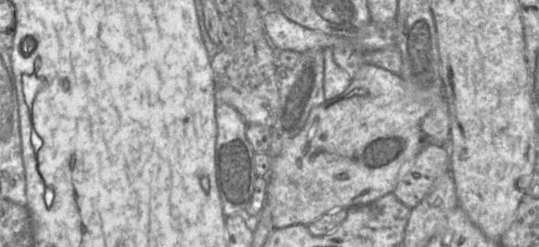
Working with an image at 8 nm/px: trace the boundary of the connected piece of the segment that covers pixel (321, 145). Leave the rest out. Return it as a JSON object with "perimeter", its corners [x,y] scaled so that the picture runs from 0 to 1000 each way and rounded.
{"perimeter":[[[675,259],[651,320],[647,352],[633,385],[603,405],[581,437],[571,470],[566,510],[557,538],[510,640],[501,640],[501,700],[495,721],[495,773],[492,830],[501,838],[505,903],[510,927],[540,911],[562,907],[573,915],[601,866],[631,842],[655,842],[685,826],[699,806],[731,777],[742,704],[742,684],[757,652],[770,640],[790,591],[829,591],[833,603],[835,470],[829,409],[822,377],[790,368],[759,336],[740,300],[733,300],[696,259]]]}

